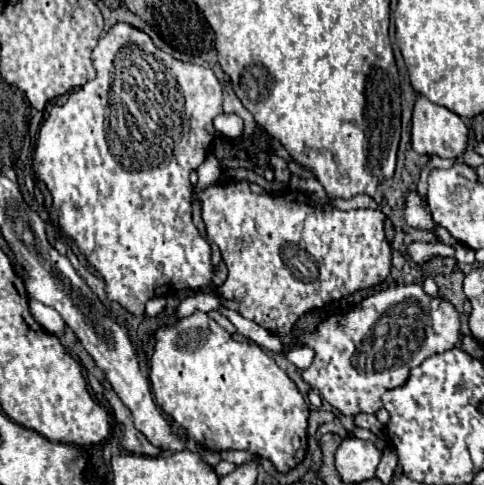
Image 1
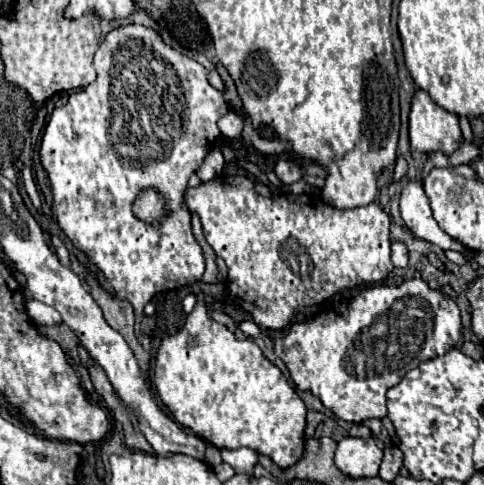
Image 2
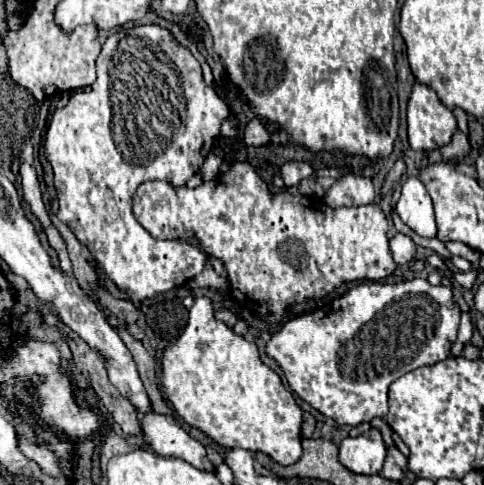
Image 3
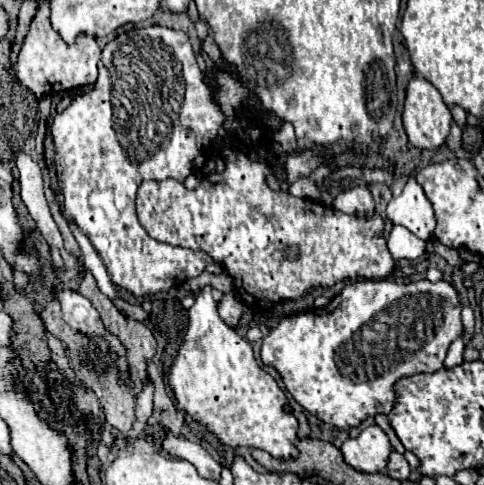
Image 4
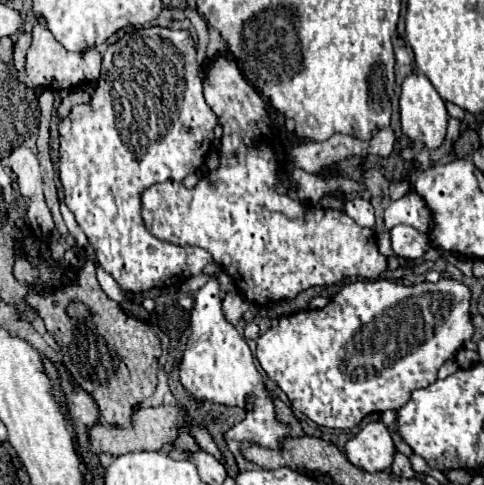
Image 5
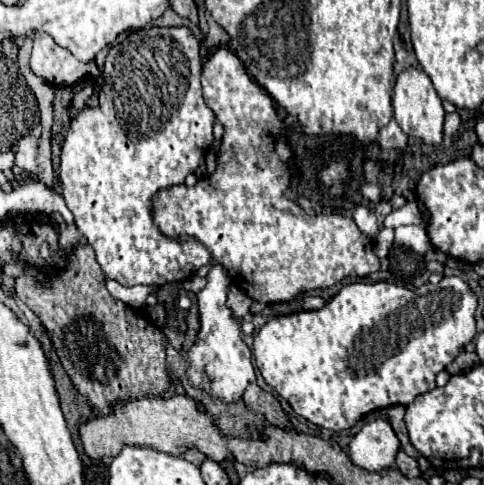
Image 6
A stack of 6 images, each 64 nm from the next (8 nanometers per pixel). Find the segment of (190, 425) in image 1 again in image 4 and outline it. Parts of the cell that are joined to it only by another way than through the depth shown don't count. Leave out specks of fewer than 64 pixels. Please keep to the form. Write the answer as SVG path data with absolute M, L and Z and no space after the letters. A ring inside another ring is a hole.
M204 286L196 296L194 306L190 308L188 332L184 336L184 344L178 350L178 358L172 366L170 384L174 388L176 402L182 406L182 410L186 410L194 420L202 422L208 430L212 430L222 444L228 444L232 448L236 446L260 448L270 452L274 458L298 456L298 450L294 448L294 442L298 440L296 438L298 422L294 416L284 412L286 394L278 388L274 378L268 376L258 366L250 342L238 336L238 332L218 316L218 302L212 296L212 286Z

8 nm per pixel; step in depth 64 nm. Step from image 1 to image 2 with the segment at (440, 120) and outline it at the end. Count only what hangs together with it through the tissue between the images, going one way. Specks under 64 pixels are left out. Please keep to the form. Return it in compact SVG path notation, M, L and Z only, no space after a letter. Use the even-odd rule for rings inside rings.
M416 90L410 108L410 146L418 152L454 152L462 138L458 116L438 106L428 92Z

